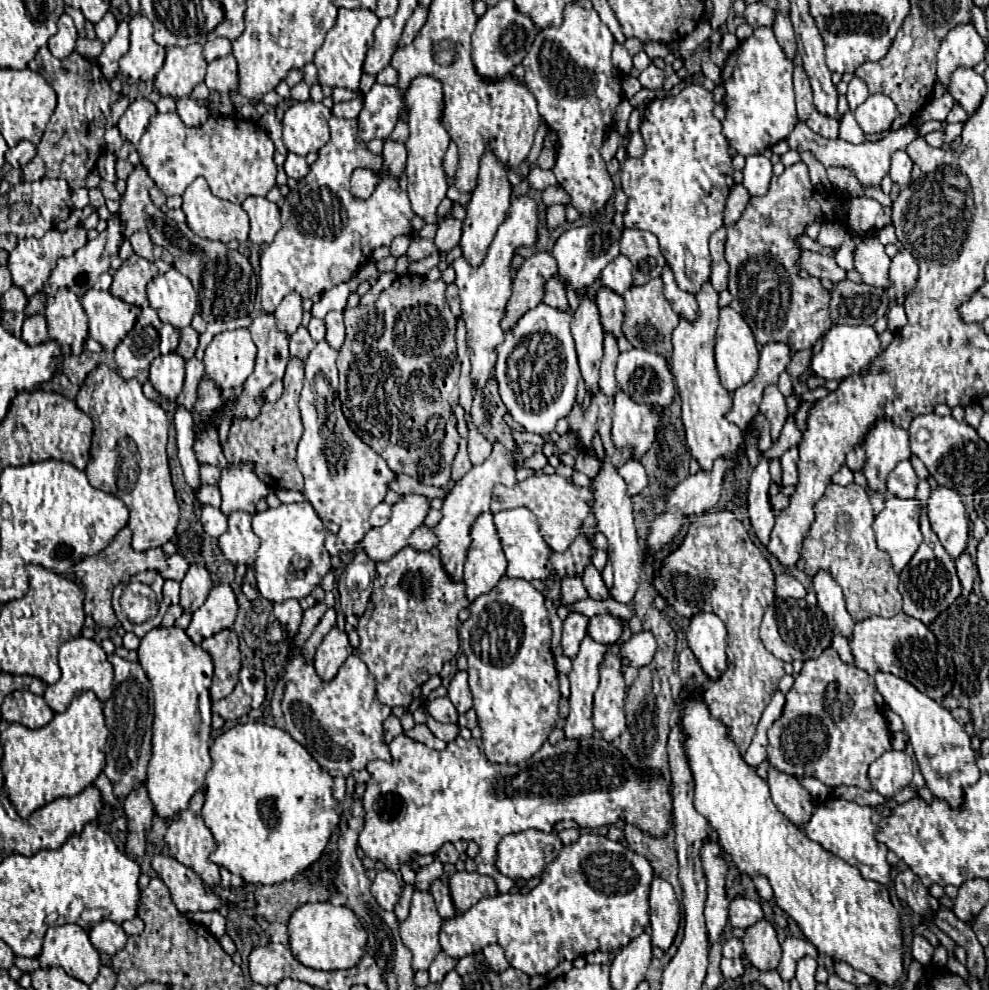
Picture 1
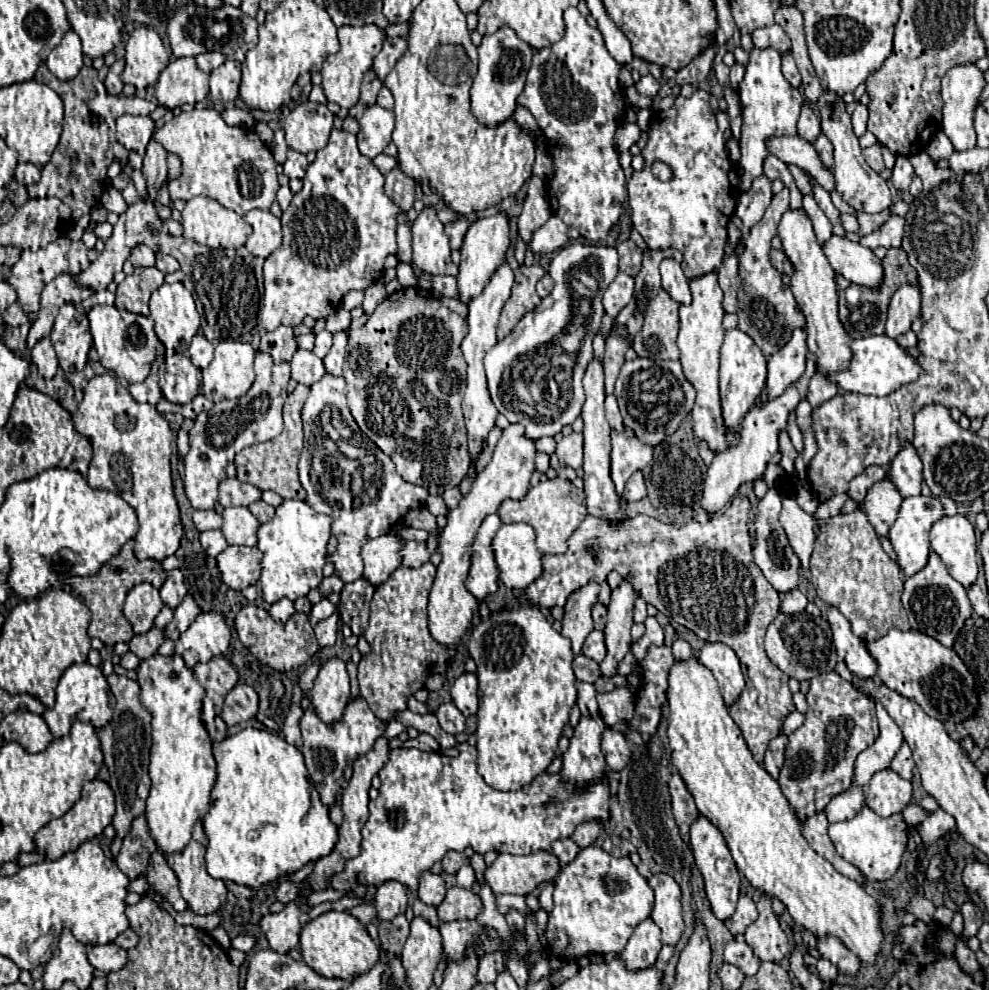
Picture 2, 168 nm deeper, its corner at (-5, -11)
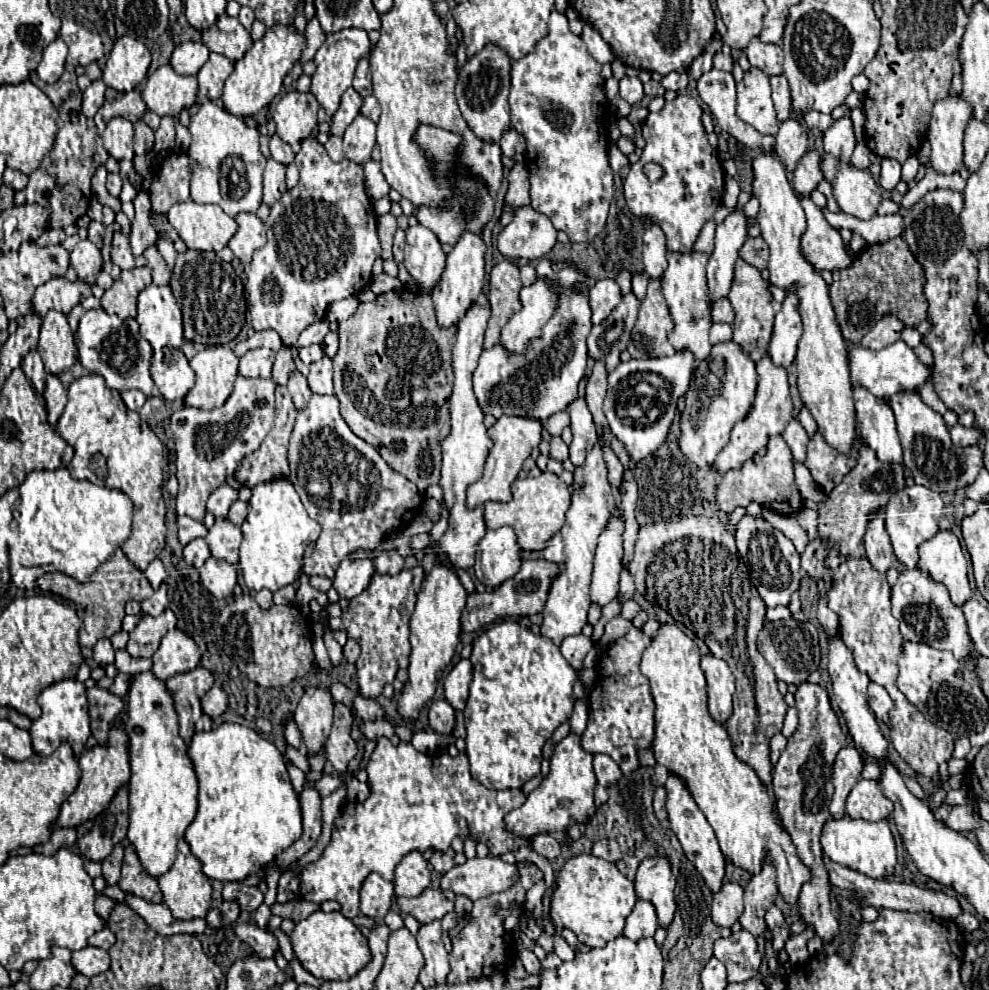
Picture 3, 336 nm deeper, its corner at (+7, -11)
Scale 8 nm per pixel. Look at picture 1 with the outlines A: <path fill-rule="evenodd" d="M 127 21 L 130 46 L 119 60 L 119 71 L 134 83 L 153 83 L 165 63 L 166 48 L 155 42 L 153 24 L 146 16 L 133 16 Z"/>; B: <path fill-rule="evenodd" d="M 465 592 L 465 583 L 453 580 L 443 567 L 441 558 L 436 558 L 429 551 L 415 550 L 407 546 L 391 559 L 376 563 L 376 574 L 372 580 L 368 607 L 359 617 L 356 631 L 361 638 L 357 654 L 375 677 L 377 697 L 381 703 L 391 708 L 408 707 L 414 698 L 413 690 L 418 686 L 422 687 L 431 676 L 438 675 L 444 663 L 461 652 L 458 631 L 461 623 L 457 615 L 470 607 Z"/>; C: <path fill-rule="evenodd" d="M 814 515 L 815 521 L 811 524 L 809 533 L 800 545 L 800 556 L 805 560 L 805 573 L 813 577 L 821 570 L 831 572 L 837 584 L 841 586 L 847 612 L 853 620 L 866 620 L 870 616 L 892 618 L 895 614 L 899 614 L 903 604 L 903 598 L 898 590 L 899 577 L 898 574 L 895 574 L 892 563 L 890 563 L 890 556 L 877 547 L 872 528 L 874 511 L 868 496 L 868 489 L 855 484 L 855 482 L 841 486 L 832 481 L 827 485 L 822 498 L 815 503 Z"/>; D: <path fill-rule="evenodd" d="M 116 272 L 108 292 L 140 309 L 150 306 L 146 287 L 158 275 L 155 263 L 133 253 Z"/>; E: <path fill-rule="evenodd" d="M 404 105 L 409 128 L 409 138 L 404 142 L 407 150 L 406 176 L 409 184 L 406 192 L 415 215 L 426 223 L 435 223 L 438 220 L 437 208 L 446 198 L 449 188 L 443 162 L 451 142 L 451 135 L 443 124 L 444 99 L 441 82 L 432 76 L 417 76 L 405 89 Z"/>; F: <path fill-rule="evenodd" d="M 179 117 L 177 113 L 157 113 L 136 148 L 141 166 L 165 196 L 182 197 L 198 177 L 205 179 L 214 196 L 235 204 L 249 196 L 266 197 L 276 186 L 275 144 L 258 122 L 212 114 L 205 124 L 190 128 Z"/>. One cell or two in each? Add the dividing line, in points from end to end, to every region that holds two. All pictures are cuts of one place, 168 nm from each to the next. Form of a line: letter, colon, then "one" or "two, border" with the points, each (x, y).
A: one
B: one
C: one
D: one
E: one
F: one

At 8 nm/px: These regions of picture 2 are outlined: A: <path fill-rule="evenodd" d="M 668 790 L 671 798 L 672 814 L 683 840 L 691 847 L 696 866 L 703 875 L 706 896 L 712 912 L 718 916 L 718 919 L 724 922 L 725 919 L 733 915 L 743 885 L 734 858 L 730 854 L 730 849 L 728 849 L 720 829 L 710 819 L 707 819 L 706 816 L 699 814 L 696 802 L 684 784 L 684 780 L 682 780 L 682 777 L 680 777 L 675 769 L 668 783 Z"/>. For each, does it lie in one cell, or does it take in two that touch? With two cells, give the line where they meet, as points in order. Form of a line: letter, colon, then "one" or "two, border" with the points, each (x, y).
A: two, border (698, 813), (689, 824), (688, 842)

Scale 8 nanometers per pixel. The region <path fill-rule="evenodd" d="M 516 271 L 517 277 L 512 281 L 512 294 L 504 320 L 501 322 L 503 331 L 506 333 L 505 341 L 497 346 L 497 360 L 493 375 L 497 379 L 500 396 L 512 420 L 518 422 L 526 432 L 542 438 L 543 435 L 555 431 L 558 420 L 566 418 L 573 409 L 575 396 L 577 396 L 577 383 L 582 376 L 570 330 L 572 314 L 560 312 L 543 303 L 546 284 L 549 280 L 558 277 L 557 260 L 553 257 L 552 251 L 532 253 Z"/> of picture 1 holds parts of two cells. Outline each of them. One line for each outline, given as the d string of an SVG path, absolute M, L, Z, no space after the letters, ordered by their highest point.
M551 250L532 253L516 271L517 277L512 281L512 294L501 322L505 333L513 329L528 310L543 303L546 284L558 277L557 260Z
M545 303L538 304L520 318L505 334L505 341L497 346L493 375L505 407L512 420L540 438L555 431L558 420L571 412L577 396L577 383L582 379L570 330L571 318L572 314L560 312Z

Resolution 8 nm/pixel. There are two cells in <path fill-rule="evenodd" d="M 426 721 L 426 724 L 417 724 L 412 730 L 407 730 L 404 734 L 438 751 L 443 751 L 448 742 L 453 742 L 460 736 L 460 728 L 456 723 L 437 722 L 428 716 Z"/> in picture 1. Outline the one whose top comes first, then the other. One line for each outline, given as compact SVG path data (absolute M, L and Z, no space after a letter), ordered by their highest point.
M427 716L427 727L439 740L443 740L443 742L453 742L459 737L460 728L457 726L456 723L442 723L437 722L437 720L433 719L432 717Z
M417 724L412 730L407 730L404 734L438 751L443 751L444 748L447 747L447 743L443 742L443 740L439 740L439 738L429 730L426 724Z

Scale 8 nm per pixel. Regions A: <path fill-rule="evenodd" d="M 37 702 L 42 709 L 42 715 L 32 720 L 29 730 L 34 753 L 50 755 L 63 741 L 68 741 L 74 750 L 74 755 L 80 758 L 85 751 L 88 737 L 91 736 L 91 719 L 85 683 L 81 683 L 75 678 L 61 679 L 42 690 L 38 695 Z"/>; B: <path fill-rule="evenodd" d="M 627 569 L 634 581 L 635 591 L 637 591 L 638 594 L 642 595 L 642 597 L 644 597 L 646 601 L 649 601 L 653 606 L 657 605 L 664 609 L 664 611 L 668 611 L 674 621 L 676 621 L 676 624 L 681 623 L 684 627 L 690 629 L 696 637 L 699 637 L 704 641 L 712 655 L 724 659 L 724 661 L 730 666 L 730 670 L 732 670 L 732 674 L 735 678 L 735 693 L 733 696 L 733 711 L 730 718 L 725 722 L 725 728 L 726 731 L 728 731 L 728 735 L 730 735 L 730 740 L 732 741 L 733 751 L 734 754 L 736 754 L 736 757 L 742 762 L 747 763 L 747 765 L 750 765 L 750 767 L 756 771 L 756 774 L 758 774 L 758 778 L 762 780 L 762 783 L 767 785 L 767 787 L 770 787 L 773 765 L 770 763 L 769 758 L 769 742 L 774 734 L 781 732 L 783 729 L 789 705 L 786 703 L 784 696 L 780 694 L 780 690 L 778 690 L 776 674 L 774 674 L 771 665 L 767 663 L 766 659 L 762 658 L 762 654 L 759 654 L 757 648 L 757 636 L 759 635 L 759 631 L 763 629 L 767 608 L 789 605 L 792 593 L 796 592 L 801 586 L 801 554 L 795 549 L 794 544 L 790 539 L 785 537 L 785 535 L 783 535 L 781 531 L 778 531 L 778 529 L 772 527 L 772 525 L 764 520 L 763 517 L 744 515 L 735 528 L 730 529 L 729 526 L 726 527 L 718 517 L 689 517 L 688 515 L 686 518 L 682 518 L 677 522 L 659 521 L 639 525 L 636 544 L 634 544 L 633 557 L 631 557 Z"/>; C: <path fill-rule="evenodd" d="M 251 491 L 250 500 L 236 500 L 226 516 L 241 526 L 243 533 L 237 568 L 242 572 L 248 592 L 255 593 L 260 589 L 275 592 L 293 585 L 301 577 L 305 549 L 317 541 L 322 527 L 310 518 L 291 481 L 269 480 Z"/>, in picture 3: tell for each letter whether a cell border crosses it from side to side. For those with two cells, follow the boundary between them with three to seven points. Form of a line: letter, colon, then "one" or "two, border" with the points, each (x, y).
A: one
B: two, border (734, 529), (734, 544), (739, 557), (747, 566), (749, 578), (766, 608)
C: two, border (249, 501), (249, 510), (241, 525)

